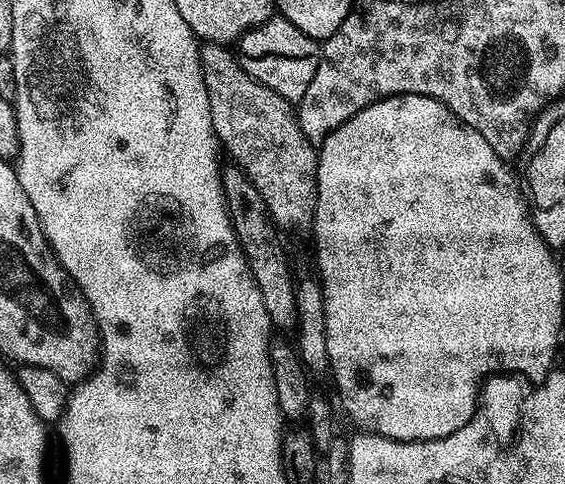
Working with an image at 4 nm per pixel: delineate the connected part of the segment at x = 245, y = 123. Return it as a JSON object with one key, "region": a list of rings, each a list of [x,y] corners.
{"region":[[[205,43],[200,50],[200,64],[204,68],[204,81],[210,98],[210,118],[221,149],[232,155],[231,163],[242,169],[254,190],[262,194],[262,202],[266,202],[266,210],[277,229],[285,233],[311,229],[312,219],[316,217],[318,148],[310,143],[306,134],[302,134],[297,109],[289,100],[282,98],[282,94],[270,90],[270,86],[262,86],[262,82],[250,78],[250,74],[242,70],[237,53],[231,47]]]}

